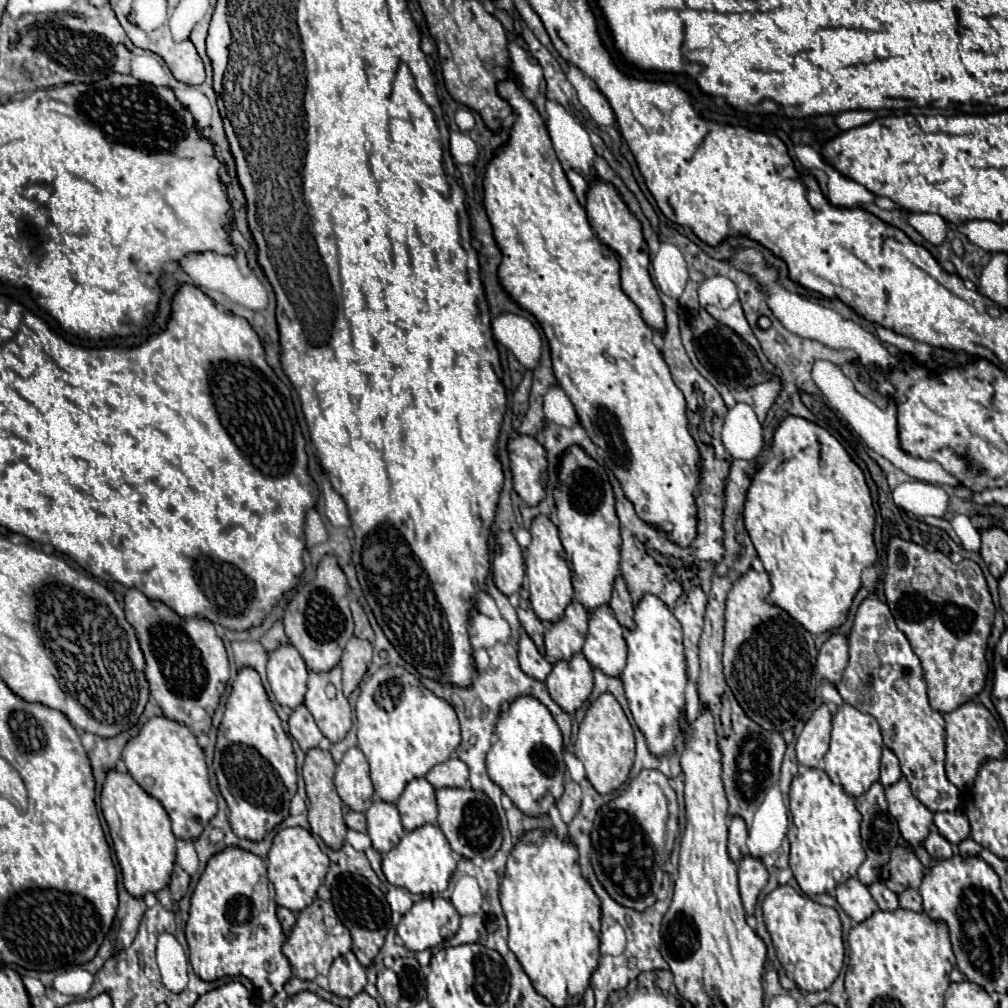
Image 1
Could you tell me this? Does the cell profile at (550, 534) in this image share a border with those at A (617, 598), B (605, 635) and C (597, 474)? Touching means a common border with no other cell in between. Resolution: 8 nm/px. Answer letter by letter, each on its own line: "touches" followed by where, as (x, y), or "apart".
A: apart
B: apart
C: touches (566, 558)

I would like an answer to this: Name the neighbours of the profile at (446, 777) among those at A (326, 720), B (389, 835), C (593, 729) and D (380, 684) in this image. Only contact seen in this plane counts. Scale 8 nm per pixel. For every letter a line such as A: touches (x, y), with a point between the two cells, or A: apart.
A: apart
B: apart
C: apart
D: touches (438, 763)

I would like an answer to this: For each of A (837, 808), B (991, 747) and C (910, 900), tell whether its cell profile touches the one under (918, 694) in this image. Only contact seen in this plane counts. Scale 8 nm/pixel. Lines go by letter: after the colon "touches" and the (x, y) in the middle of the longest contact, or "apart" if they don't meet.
A: apart
B: touches (945, 758)
C: apart

